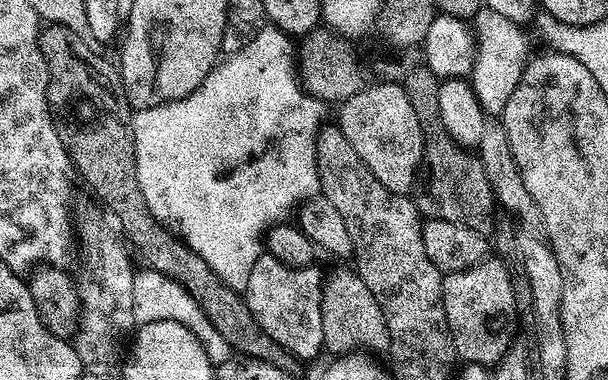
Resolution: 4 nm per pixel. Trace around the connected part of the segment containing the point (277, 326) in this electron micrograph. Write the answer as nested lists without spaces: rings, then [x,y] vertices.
[[[261,253],[258,261],[254,261],[254,269],[250,269],[250,281],[248,288],[242,292],[242,298],[250,313],[254,313],[254,321],[262,325],[264,332],[297,360],[304,361],[325,350],[320,308],[324,300],[325,282],[325,276],[320,276],[316,265],[287,267],[274,256]]]

